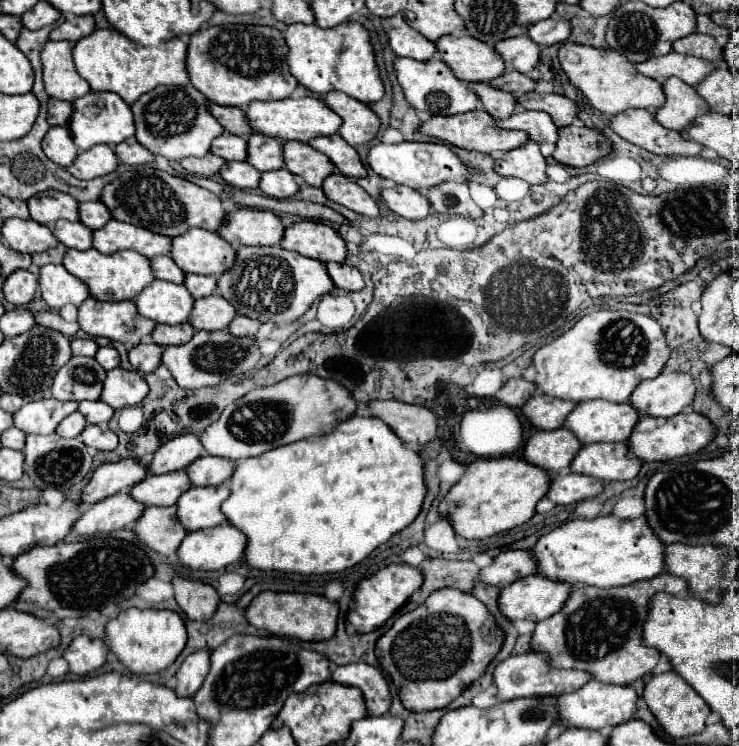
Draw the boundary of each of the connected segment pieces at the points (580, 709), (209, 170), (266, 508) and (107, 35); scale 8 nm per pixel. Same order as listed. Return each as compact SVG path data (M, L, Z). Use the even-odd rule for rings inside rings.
M589 681L579 691L565 693L557 699L561 723L565 727L585 727L585 729L603 729L607 725L621 725L627 723L633 713L637 711L637 699L639 695L631 685L609 685L603 681Z
M207 153L205 157L187 157L187 159L179 161L179 165L185 171L195 173L195 175L203 175L203 177L211 177L211 175L219 173L223 163L225 161L221 161L221 157L215 157L213 153Z
M353 415L333 431L291 445L277 447L259 457L237 463L231 477L231 497L221 505L229 523L239 527L249 543L245 561L263 571L301 575L339 573L363 561L381 543L403 531L419 515L427 495L423 459L377 417Z
M95 29L91 35L75 43L71 57L77 73L89 83L91 91L117 93L129 105L133 105L143 93L153 91L157 85L189 83L185 71L187 45L177 37L155 47L141 47L115 29Z

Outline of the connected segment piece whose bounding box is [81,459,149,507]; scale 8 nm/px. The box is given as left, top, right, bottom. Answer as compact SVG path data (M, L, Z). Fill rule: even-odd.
M121 459L117 463L103 463L95 469L89 485L81 491L83 505L93 505L123 489L133 487L149 475L141 459Z

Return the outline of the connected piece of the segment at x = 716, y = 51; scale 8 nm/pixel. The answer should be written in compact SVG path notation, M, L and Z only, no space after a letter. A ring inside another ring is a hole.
M693 33L687 35L683 39L677 39L673 43L673 51L681 53L681 55L693 55L705 61L715 61L719 57L723 57L723 49L717 45L717 41L709 35L701 35L701 33Z

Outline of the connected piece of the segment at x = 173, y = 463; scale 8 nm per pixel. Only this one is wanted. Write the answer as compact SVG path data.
M185 433L167 441L163 447L157 449L153 461L149 463L149 471L153 475L161 475L161 473L187 469L201 455L205 455L205 449L199 435Z

